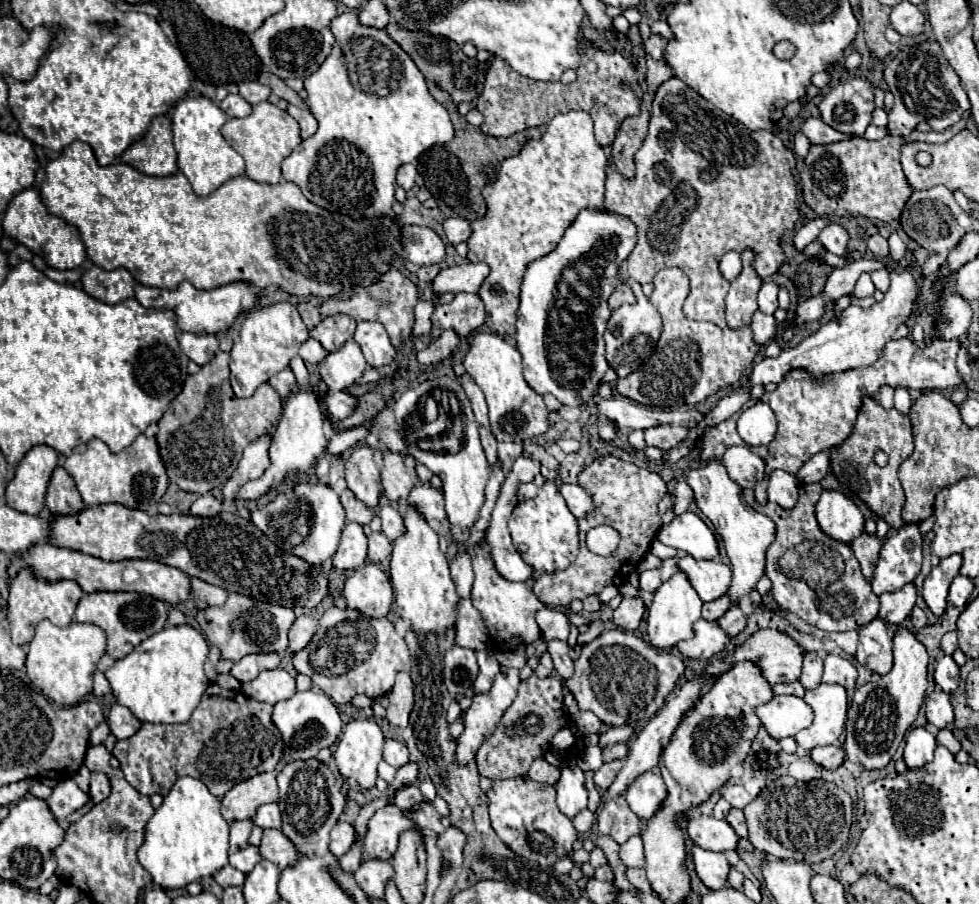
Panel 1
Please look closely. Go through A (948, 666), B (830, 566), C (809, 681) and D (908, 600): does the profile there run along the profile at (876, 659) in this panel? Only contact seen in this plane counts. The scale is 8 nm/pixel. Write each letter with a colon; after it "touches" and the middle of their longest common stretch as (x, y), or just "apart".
A: apart
B: touches (868, 622)
C: apart
D: touches (886, 621)

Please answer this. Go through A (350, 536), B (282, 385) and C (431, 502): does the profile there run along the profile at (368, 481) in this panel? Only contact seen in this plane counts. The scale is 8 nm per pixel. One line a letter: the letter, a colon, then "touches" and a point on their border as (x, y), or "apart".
A: apart
B: apart
C: apart

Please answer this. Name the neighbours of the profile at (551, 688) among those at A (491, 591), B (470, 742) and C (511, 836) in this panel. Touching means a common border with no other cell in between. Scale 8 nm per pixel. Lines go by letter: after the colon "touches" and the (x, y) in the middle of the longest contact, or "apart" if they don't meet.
A: apart
B: touches (499, 722)
C: touches (510, 778)

